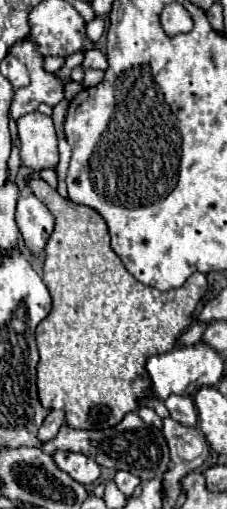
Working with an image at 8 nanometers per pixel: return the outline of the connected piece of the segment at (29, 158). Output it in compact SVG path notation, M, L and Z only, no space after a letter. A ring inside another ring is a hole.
M32 111L18 119L20 159L32 171L56 167L58 163L58 137L50 115Z

